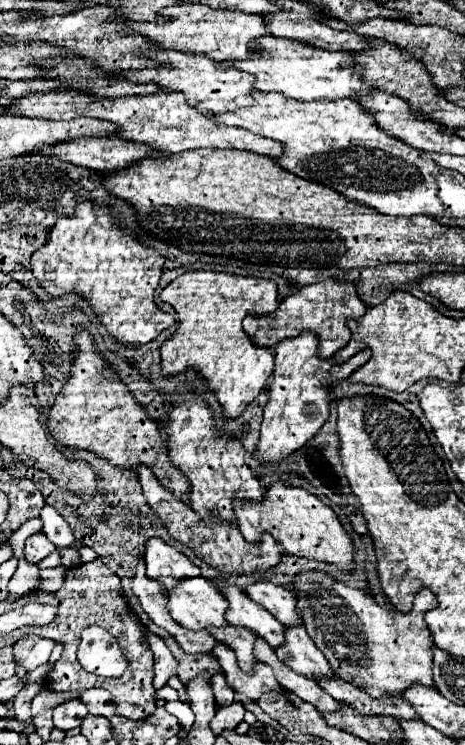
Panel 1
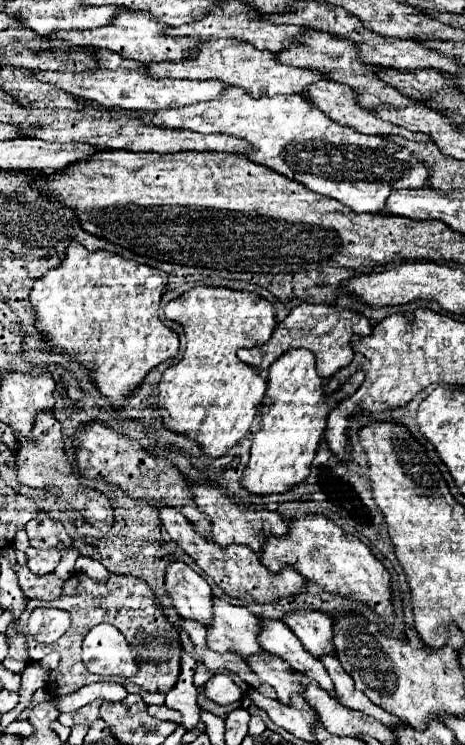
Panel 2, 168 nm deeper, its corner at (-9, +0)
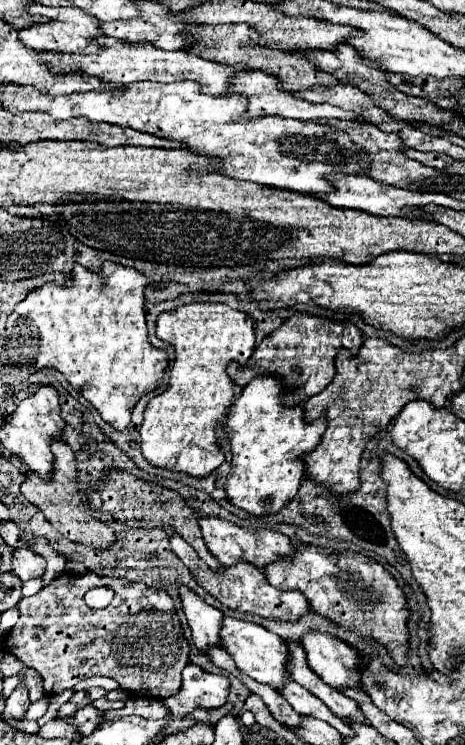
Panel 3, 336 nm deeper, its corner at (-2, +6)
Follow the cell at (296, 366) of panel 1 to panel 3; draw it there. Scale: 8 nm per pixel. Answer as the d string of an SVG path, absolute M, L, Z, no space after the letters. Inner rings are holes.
M258 376L232 402L224 430L232 454L232 470L224 484L226 500L252 516L272 516L296 496L304 478L300 458L320 442L326 420L306 424L300 406L288 408L282 404L282 382Z

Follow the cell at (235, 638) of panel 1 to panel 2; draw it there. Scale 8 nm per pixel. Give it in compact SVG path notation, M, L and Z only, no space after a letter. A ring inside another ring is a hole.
M261 650L259 654L255 656L247 656L245 658L249 668L263 680L267 682L269 686L275 688L277 692L277 698L287 704L291 694L301 694L303 692L303 686L291 676L291 666L285 664L285 660L279 660L275 654L267 652L267 650Z

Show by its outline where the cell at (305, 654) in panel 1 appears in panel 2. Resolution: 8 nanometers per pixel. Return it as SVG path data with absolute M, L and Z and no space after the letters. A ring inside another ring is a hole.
M325 654L325 656L321 656L319 660L321 660L321 664L327 668L331 680L333 680L333 686L335 686L335 688L333 688L333 692L335 692L333 698L335 698L335 700L339 700L343 706L349 706L349 708L361 710L363 714L373 716L375 720L383 722L383 724L389 726L389 728L393 728L393 726L397 726L397 724L401 722L397 716L391 716L391 714L385 712L383 708L375 706L363 692L359 692L359 690L355 688L353 678L341 668L341 664L339 664L339 660L337 660L335 654Z

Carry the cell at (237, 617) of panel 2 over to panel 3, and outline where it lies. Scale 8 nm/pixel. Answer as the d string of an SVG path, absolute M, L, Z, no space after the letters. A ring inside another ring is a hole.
M224 616L224 626L222 626L222 644L224 650L234 658L238 670L246 672L250 678L254 678L260 684L270 684L276 692L280 692L280 686L284 686L284 678L288 676L288 670L284 670L284 662L288 660L288 648L284 646L284 640L266 628L236 620L230 616Z

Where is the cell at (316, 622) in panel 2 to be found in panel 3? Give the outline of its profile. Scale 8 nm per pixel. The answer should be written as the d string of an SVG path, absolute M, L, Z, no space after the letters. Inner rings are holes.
M312 630L306 632L302 646L308 658L308 666L312 666L312 670L320 674L324 682L328 682L328 686L334 686L336 690L362 686L360 660L356 652L344 642L330 634Z

